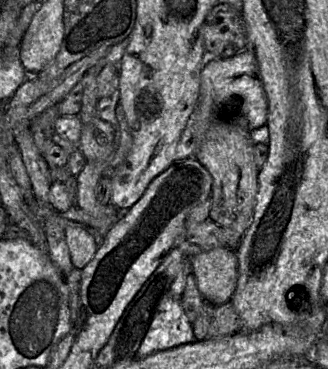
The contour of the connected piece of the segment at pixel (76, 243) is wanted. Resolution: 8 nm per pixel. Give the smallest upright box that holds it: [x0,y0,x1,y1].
[64,225,97,270]

